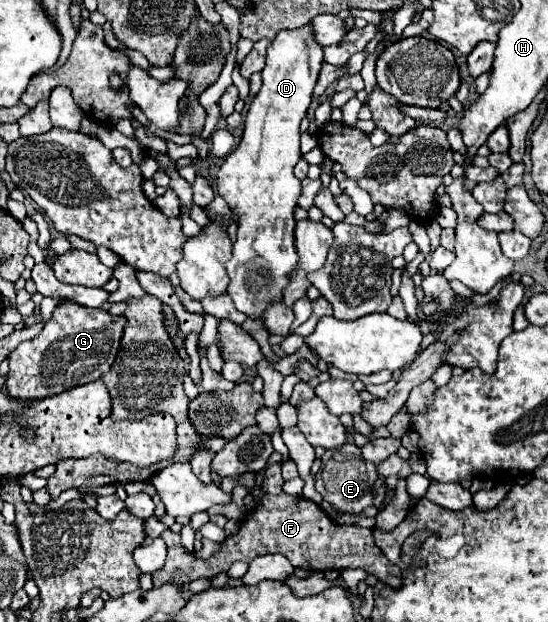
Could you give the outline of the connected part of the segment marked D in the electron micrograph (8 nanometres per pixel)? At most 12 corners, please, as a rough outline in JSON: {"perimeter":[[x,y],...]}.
{"perimeter":[[267,48],[241,142],[217,172],[239,218],[227,294],[251,320],[297,270],[299,124],[323,48]]}

